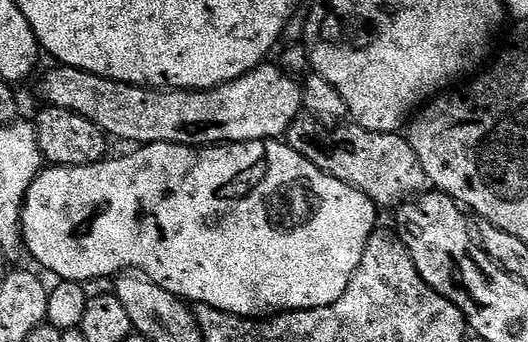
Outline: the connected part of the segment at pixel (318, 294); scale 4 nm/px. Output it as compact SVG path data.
M269 140L198 147L179 146L173 142L152 142L149 146L133 149L136 151L125 158L109 157L92 166L49 165L41 171L28 190L26 205L22 211L22 242L28 245L29 252L46 269L53 270L58 276L56 278L65 283L88 284L91 278L112 280L121 272L139 272L143 277L166 288L166 292L170 292L175 298L182 298L189 304L205 302L208 306L217 306L224 314L257 320L294 310L317 310L329 306L348 291L348 286L356 277L356 269L360 267L368 242L377 229L378 206L359 186L336 178L327 169L319 170L306 155L299 154L286 143L284 140Z

